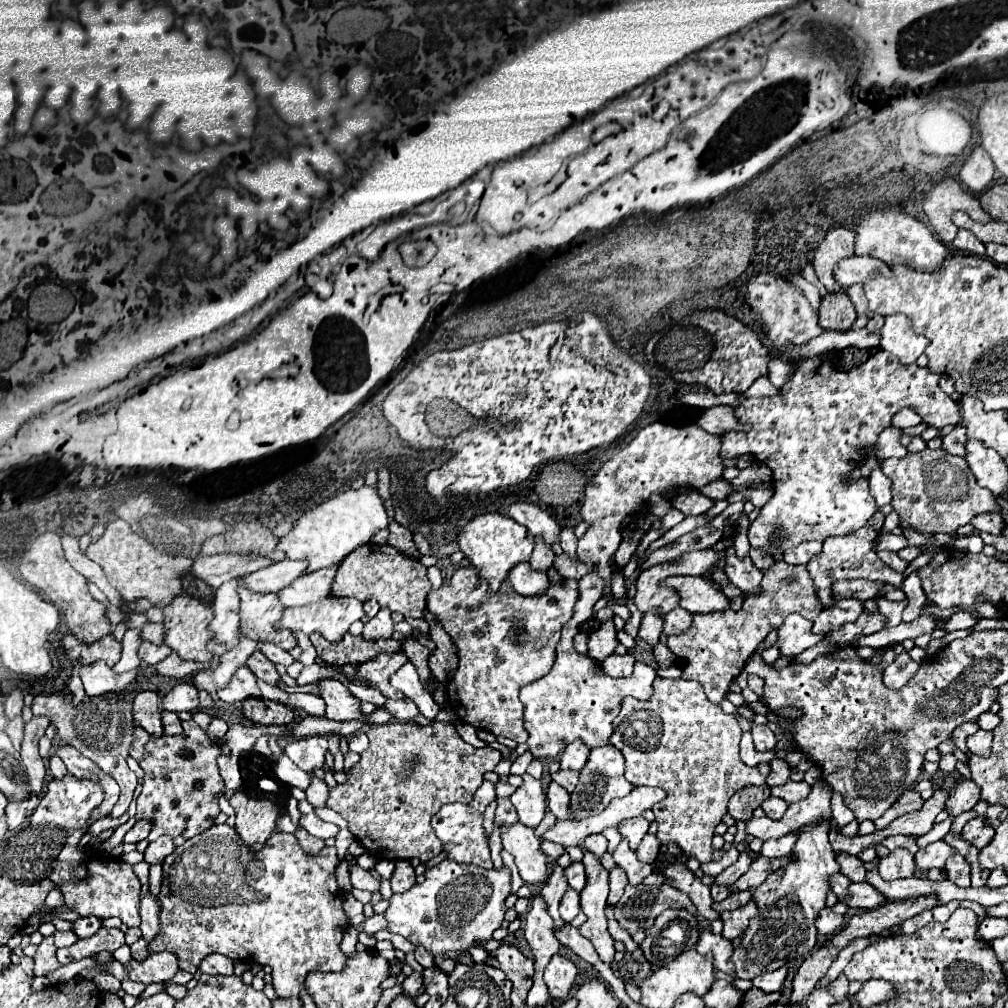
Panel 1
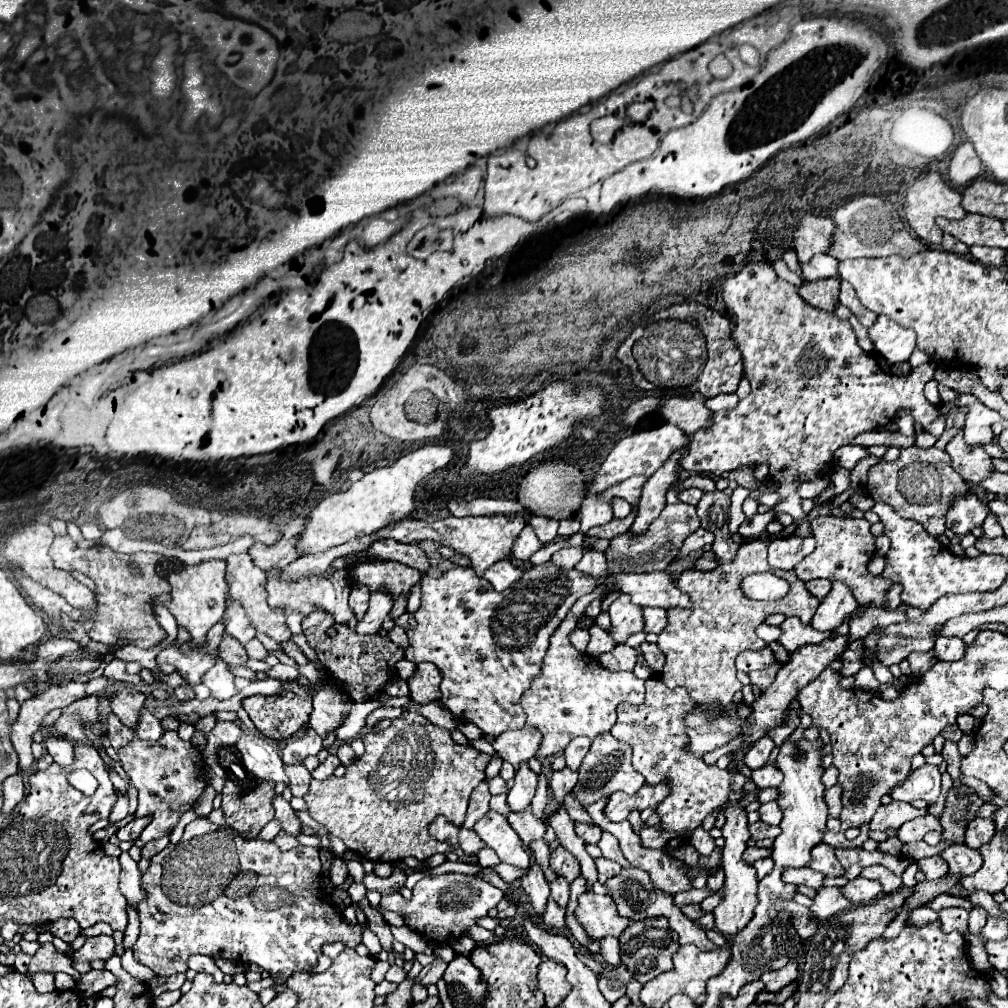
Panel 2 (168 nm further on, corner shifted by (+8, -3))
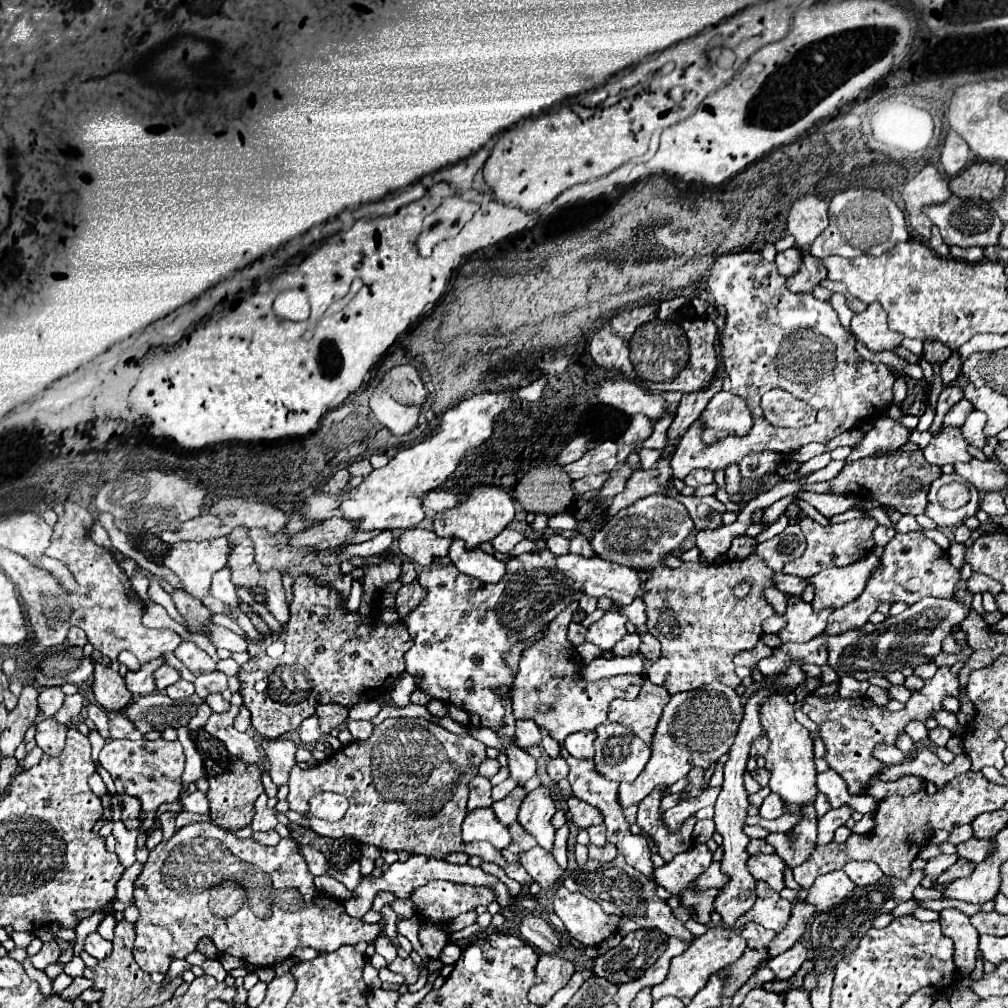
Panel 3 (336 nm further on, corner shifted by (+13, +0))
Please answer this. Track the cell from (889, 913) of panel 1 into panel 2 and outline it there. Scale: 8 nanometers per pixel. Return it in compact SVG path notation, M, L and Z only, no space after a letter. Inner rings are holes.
M942 876L938 880L926 880L926 882L920 882L914 886L914 892L912 896L908 896L908 904L904 906L904 912L910 912L914 908L922 908L926 906L928 902L932 902L938 894L942 892L950 892L950 888L958 882L958 876Z

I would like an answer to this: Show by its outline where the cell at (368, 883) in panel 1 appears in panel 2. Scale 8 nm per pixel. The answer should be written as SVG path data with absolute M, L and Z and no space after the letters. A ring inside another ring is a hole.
M336 858L336 860L332 862L330 878L332 878L332 884L334 884L334 886L340 886L340 884L344 884L344 882L350 878L350 872L348 872L346 864L344 864L340 858Z

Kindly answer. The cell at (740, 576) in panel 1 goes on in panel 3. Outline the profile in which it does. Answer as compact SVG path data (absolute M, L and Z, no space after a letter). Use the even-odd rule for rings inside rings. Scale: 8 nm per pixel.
M677 495L679 501L683 501L683 505L687 507L691 519L697 523L695 527L697 529L707 529L707 527L715 527L715 525L721 525L721 513L725 513L725 505L721 501L715 499L715 495L709 495L709 497L683 497L683 495Z

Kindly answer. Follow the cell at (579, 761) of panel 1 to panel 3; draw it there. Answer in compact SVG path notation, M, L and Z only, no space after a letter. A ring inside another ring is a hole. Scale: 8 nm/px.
M579 731L565 739L565 749L577 759L591 759L595 755L595 731Z

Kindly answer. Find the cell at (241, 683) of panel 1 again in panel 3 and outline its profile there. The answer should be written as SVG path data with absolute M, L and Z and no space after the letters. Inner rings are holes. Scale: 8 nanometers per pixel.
M181 641L181 645L175 649L175 657L189 667L193 675L199 675L201 671L215 671L215 661L193 641Z

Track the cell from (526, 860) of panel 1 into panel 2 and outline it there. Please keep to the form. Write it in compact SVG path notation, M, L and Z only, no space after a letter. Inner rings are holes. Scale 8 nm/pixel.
M490 810L488 814L484 814L474 824L474 832L482 838L486 846L490 846L498 854L500 862L506 862L524 870L530 866L528 852L520 842L520 836L516 836L514 828L498 812Z

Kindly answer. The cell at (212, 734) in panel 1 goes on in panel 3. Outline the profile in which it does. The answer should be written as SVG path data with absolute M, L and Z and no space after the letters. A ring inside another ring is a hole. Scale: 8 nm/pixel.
M220 693L209 695L205 701L212 711L217 713L222 713L230 707L230 702L225 700Z

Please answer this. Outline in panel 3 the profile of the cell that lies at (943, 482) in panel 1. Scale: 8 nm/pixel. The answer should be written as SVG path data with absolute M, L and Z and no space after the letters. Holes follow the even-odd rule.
M921 449L915 453L895 451L891 455L867 457L867 459L847 463L833 481L817 483L817 487L803 487L803 489L817 491L817 493L837 493L837 495L851 493L859 499L875 499L883 505L891 505L899 513L921 515L925 513L925 507L927 507L927 489L931 481L937 479L939 475L941 475L941 469L937 465L929 465Z

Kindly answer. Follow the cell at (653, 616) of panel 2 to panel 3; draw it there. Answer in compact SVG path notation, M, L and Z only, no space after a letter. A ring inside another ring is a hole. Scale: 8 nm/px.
M635 597L635 601L627 607L621 607L621 613L635 625L641 625L647 621L647 615L645 615L645 605L643 605L643 599L641 597Z

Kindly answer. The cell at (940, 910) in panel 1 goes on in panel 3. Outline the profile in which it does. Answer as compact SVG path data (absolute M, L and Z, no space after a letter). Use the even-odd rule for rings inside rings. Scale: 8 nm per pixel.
M943 909L939 923L941 931L953 939L955 965L959 969L959 975L969 975L975 969L979 933L975 933L975 927L969 923L969 917L957 909Z

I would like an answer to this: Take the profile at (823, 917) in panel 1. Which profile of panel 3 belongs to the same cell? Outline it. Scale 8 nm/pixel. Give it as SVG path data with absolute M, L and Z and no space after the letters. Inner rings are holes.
M763 881L757 885L757 903L735 923L737 929L741 929L747 923L759 923L765 929L781 931L791 917L791 903L785 901L777 891L767 889Z

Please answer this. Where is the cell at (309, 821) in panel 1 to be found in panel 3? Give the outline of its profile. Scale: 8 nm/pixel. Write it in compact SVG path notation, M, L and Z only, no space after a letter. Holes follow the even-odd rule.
M259 795L257 801L255 801L255 815L253 815L253 821L251 821L251 829L253 831L269 831L277 825L277 817L275 817L275 809L269 809L267 807L267 795Z

